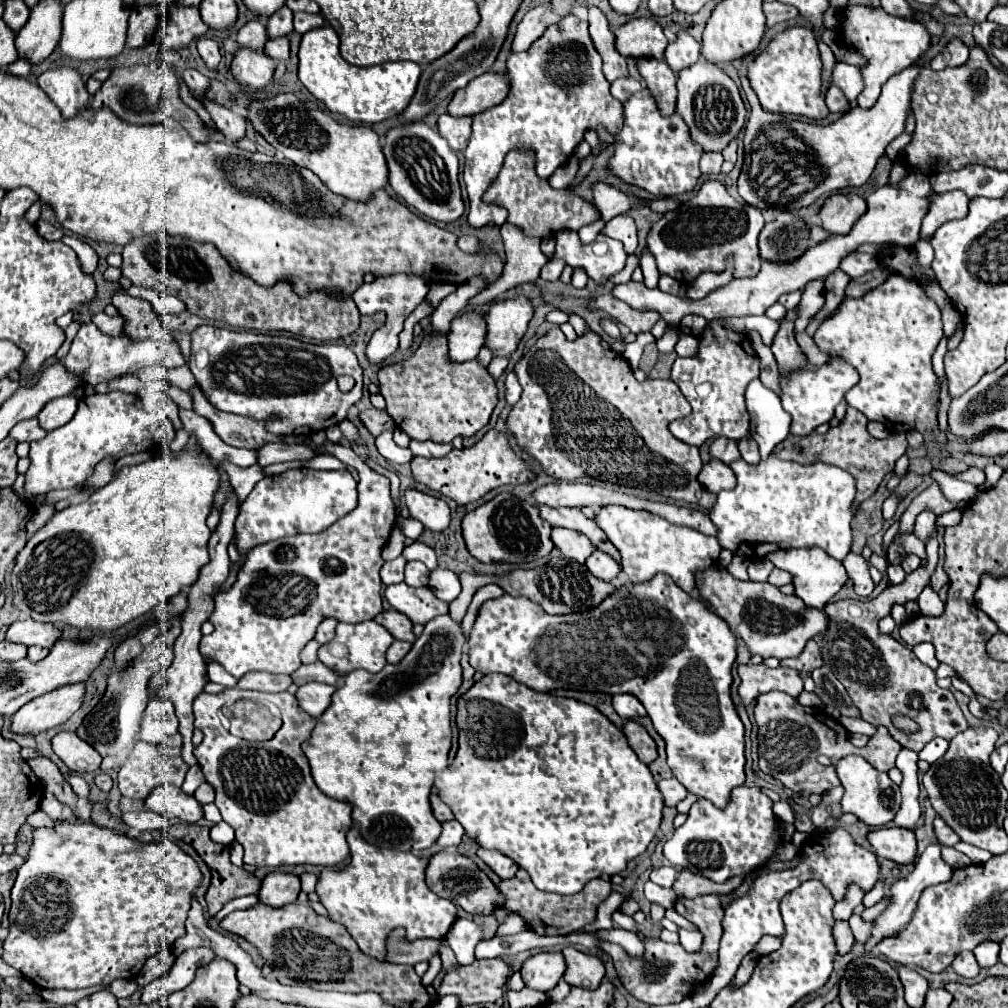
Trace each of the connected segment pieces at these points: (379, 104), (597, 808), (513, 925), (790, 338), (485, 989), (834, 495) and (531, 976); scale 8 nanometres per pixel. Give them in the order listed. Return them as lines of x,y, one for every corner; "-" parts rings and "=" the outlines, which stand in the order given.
331,25
313,29
303,35
299,47
299,79
329,111
345,115
355,123
379,123
393,115
399,115
417,91
421,67
409,61
355,67
339,55
339,35
=
489,673
481,681
477,681
457,701
457,727
459,727
457,757
447,769
443,769
435,775
435,787
439,789
441,801
451,807
455,819
465,827
465,833
477,845
481,845
485,849
497,849
497,851
509,855
519,867
523,867
531,875
535,887
539,887
541,891
551,891
551,893
559,893
559,895
579,893
585,887
585,883
595,877
621,873
625,869
627,861
641,855
647,849
647,845
651,843
651,839
655,837
659,823
661,823
663,795
657,789
657,783
653,781
649,767
643,761
639,761
635,751
627,745
627,739
621,733
621,729
611,725
597,709
593,709
581,701
575,701
575,699
565,699
565,697
557,697
551,693
537,693
507,675
=
511,913
511,915
507,915
507,919
505,919
505,923
501,923
499,925
499,929
495,931
495,935
513,935
513,933
521,933
521,931
527,931
529,927
523,923
525,919
519,915
519,913
=
783,319
779,323
779,331
775,335
771,351
779,363
779,371
791,371
797,363
801,363
801,359
805,359
793,335
793,321
=
501,957
473,961
467,967
453,967
445,973
437,997
457,995
459,1005
497,1001
511,973
511,965
=
772,455
757,465
737,459
729,467
737,477
737,485
731,491
721,491
717,503
709,509
721,549
749,559
791,547
821,547
837,561
849,553
853,543
851,521
857,515
857,489
847,471
822,462
806,466
781,461
=
537,953
523,963
521,977
529,989
547,993
559,983
565,969
563,953

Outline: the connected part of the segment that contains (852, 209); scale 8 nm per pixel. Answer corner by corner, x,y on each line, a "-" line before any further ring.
831,195
819,211
821,227
831,235
847,235
853,223
867,211
867,203
863,197
849,195

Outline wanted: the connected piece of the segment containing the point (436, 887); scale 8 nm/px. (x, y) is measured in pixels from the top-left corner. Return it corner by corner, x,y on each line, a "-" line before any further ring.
441,851
431,857
427,865
427,885
433,893
449,901
455,901
471,915
477,915
477,913
489,915
505,903
501,891
493,885
493,881
469,857
463,857
457,851

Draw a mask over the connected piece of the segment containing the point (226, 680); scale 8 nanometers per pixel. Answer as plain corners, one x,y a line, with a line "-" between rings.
207,661
207,671
209,671
209,679
213,683
221,683
225,687
235,687
237,685
237,679
233,675
229,675
217,661

